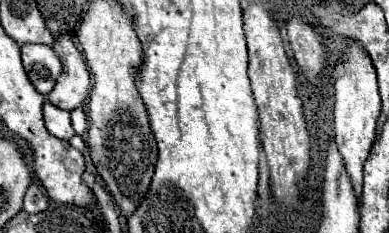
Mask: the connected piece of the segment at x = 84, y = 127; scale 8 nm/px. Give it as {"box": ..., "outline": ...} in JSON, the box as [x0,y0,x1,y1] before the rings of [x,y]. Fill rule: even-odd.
{"box":[72,107,88,135],"outline":[[[78,107],[78,109],[74,109],[72,111],[72,127],[74,127],[74,131],[76,131],[76,135],[86,135],[86,131],[88,131],[88,117],[86,117],[86,113],[84,113],[84,109],[82,107]]]}

